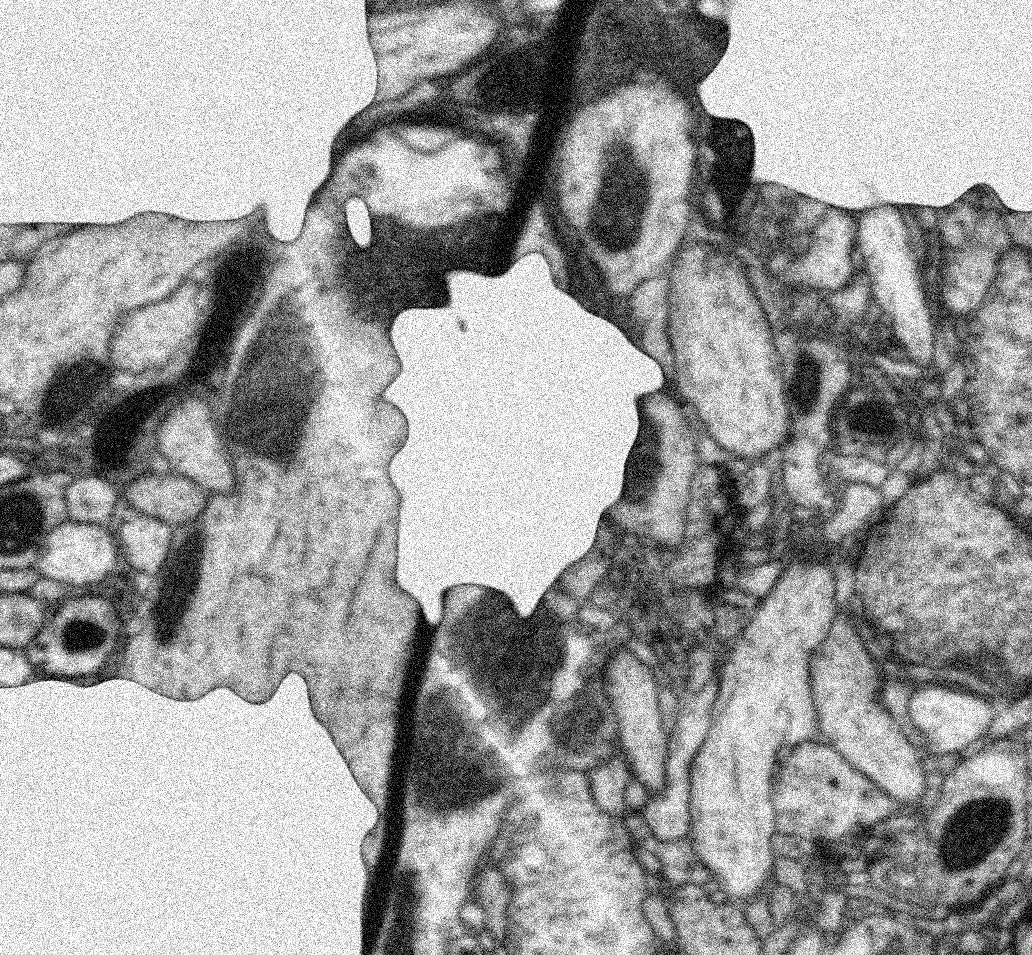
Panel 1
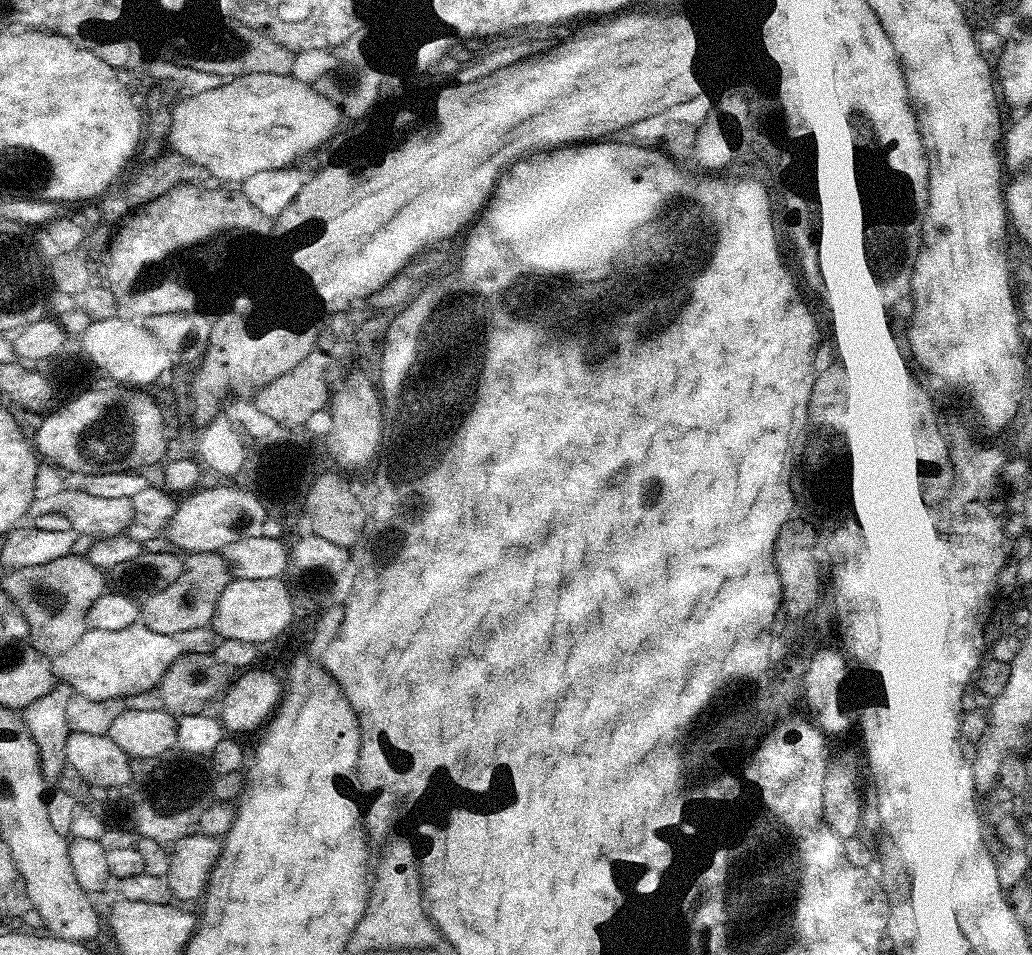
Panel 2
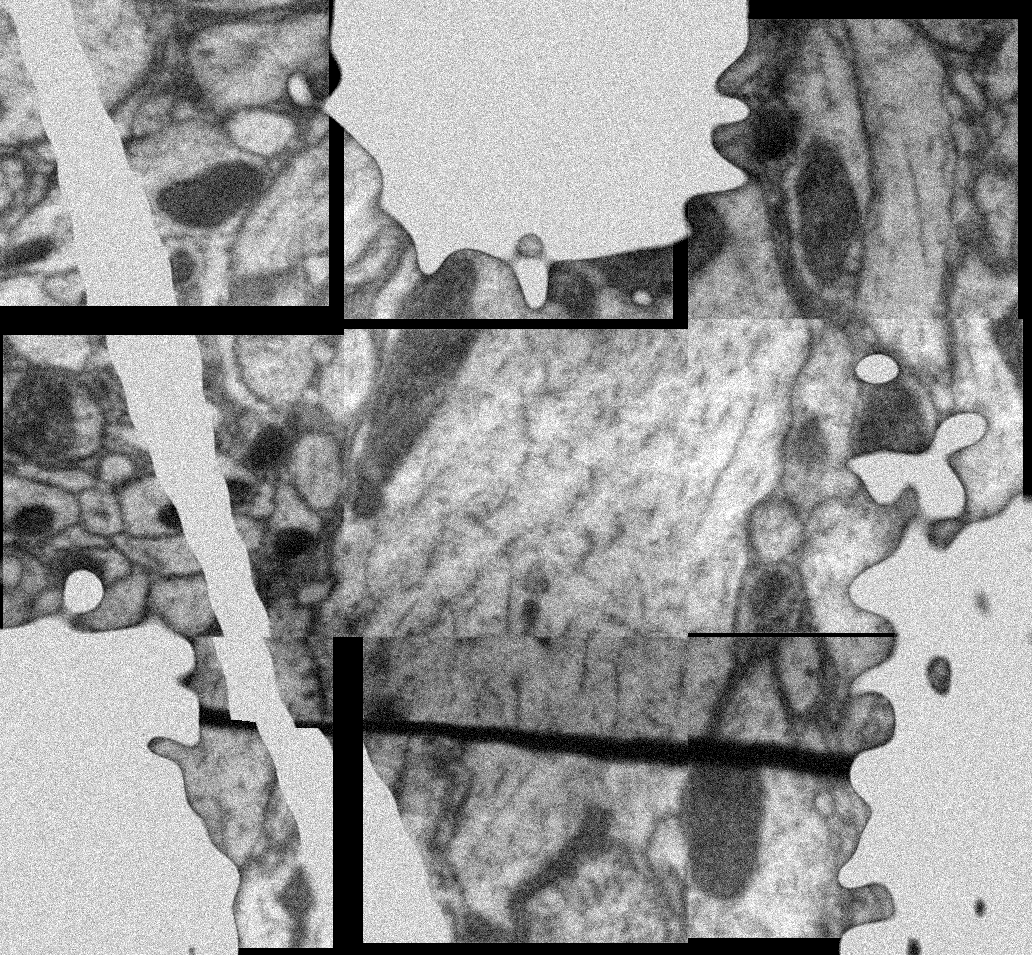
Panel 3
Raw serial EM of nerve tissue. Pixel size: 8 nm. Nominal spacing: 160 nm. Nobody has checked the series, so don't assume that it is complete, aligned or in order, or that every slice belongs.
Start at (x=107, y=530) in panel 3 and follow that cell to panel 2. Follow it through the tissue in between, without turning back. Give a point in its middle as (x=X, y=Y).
(x=154, y=511)

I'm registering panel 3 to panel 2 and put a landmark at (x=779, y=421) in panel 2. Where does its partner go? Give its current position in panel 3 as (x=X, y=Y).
(x=761, y=417)

